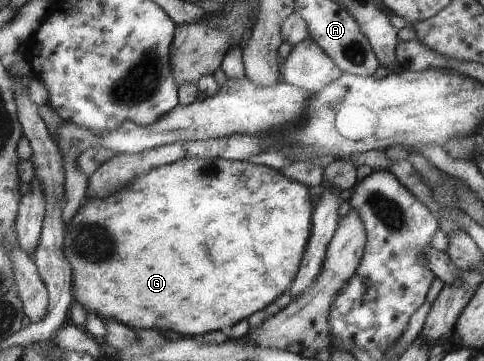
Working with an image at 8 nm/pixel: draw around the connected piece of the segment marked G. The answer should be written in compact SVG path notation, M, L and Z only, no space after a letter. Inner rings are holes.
M184 158L161 167L153 168L152 171L146 174L140 175L126 190L115 192L113 195L108 195L105 199L90 199L82 201L76 214L71 218L71 221L67 224L66 234L63 244L63 249L66 258L71 262L74 274L73 290L75 293L75 302L78 301L82 306L85 306L88 312L95 314L102 314L104 321L106 318L110 320L118 320L126 326L132 326L132 328L160 328L164 332L177 332L183 336L198 336L212 332L212 330L227 331L231 326L234 326L240 320L244 318L250 318L255 312L264 310L269 304L272 304L278 297L281 297L288 291L293 280L297 278L298 271L301 267L303 256L305 255L306 245L309 243L310 235L313 232L313 214L315 211L314 198L312 198L311 187L304 186L300 182L290 180L288 176L284 176L281 171L270 168L264 165L255 165L250 161L233 161L230 159L221 158ZM210 236L212 236L212 268L210 268Z

